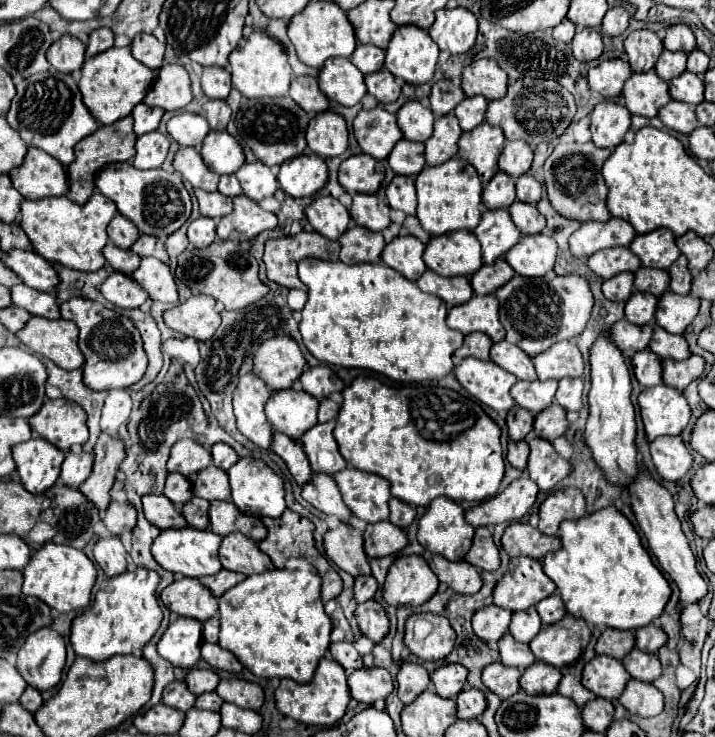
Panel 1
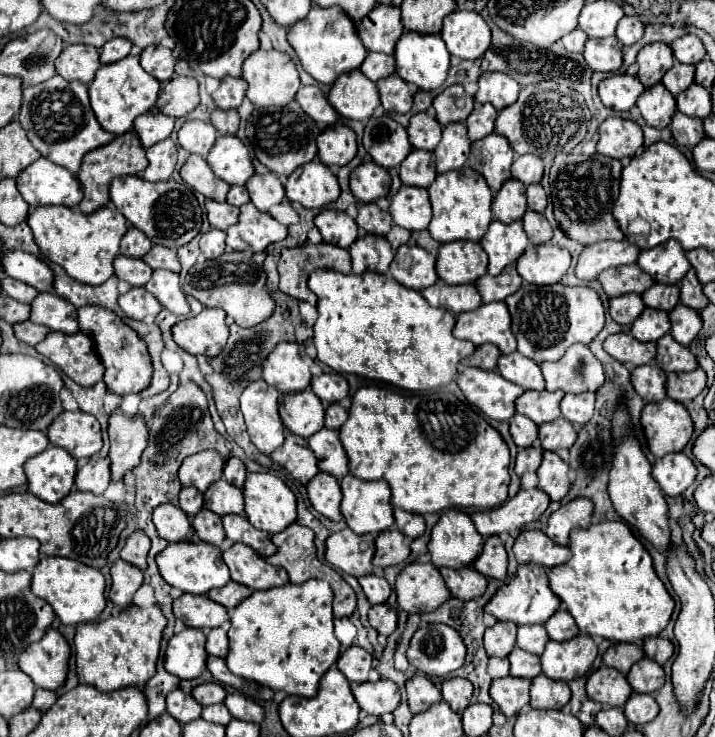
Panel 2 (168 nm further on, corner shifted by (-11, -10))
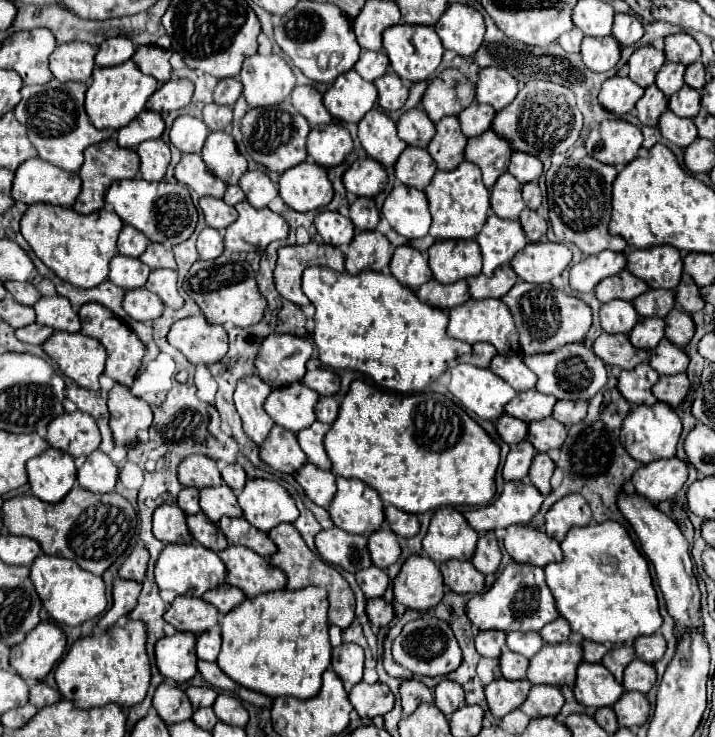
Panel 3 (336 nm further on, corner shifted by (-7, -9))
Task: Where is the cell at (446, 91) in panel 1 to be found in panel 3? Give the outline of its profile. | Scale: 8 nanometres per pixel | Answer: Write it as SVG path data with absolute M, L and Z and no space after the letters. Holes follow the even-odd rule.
M443 70L437 74L425 96L423 108L433 122L445 116L457 116L475 100L475 86L459 70Z

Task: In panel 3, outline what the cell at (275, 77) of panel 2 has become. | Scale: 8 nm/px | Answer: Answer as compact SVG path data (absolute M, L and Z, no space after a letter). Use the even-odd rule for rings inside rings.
M255 54L241 68L243 96L249 106L271 106L283 102L295 88L291 66L277 54Z

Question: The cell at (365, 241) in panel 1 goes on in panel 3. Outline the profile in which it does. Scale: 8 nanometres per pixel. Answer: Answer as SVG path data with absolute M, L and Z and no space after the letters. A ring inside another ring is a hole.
M357 232L345 252L345 268L349 274L359 274L363 270L383 270L391 260L389 240L373 232Z

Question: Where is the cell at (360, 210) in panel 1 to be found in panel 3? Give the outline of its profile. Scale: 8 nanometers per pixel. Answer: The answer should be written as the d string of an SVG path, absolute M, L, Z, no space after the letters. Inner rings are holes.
M357 198L349 206L349 210L351 210L351 222L355 224L355 230L359 230L359 232L375 230L375 226L381 220L379 210L371 198Z

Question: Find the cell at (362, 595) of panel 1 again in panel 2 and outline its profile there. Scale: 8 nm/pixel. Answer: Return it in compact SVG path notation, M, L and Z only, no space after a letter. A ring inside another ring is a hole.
M363 575L359 577L359 585L363 587L365 595L367 595L367 601L371 605L377 605L377 603L385 603L389 593L391 593L391 587L387 583L385 577L377 577L377 575Z

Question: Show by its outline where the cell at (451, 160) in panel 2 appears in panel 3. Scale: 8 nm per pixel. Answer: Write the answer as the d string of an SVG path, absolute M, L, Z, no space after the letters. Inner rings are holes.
M447 116L439 120L435 126L437 126L437 134L433 136L427 150L437 162L439 170L455 170L463 162L467 136L461 132L459 120L455 116Z

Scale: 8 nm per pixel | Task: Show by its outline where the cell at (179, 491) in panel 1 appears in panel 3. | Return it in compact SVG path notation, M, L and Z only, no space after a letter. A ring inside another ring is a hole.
M183 488L179 492L179 508L185 512L185 514L197 514L201 512L199 508L199 490L195 488Z

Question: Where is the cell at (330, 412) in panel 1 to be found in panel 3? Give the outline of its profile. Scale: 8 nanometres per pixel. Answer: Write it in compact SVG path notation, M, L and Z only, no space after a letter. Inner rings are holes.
M321 398L321 402L315 408L317 420L325 422L325 424L333 424L337 414L339 414L339 404L335 398Z

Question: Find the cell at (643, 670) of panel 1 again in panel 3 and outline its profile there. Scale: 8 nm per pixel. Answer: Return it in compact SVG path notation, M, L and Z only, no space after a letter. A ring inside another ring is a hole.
M635 658L625 670L623 686L627 690L637 690L637 692L647 694L653 684L655 684L655 668L651 664Z

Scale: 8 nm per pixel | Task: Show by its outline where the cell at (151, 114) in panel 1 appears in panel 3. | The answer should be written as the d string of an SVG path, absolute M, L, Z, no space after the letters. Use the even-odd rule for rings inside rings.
M145 108L135 120L131 120L127 126L123 126L117 132L117 142L123 148L137 148L145 140L161 138L163 130L165 130L165 122L161 114Z

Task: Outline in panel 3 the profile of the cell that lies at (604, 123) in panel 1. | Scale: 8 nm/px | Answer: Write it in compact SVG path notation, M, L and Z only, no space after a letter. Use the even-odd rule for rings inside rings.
M605 120L599 130L591 130L585 142L589 156L603 164L625 166L637 156L643 136L641 130L625 120Z

